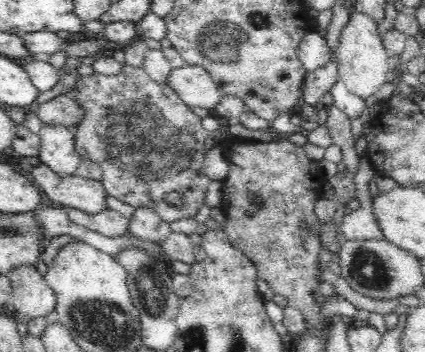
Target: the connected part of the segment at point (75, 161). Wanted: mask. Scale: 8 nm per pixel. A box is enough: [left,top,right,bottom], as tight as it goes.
[39,124,82,178]

